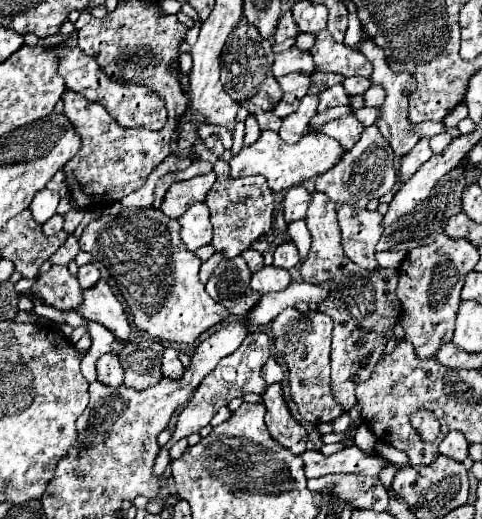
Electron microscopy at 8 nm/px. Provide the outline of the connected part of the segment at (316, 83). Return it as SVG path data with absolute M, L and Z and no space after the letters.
M315 71L311 75L311 87L309 87L309 95L317 95L319 89L325 89L325 87L331 87L335 83L343 83L343 77L341 75L331 75L331 73L321 73L321 71Z

